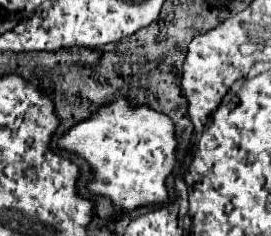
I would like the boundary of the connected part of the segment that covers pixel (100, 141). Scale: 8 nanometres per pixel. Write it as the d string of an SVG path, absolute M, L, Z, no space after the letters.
M121 95L111 105L101 107L91 119L81 121L75 127L71 127L59 139L59 147L81 155L91 165L93 181L89 183L89 191L109 197L117 207L121 207L121 211L129 213L139 205L153 205L153 203L165 203L167 201L165 179L169 177L169 173L173 171L173 167L177 163L175 161L177 141L175 141L175 133L173 133L173 123L167 115L161 115L149 107L135 107L133 101L129 101L127 97Z

